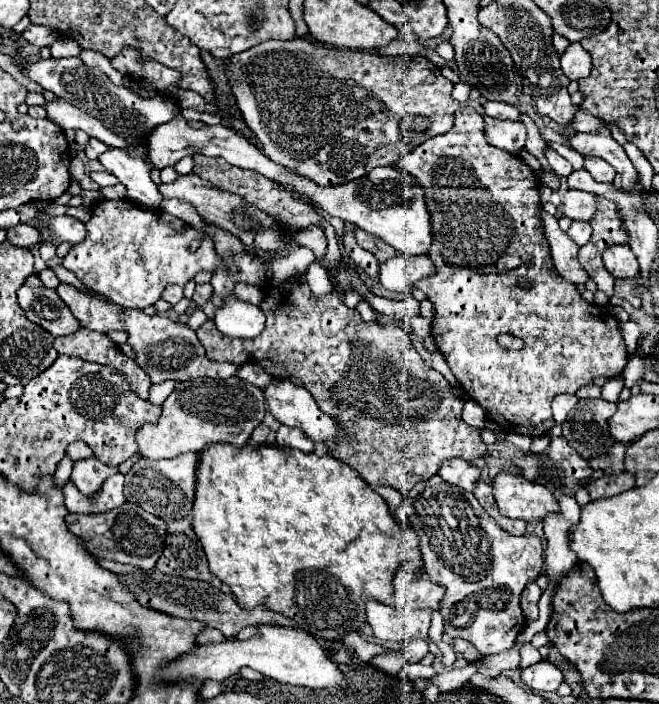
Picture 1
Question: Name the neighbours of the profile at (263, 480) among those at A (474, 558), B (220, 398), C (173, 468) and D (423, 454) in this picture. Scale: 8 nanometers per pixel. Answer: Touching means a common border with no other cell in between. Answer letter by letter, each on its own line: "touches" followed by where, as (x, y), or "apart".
A: touches (419, 545)
B: touches (226, 443)
C: touches (195, 482)
D: touches (351, 467)

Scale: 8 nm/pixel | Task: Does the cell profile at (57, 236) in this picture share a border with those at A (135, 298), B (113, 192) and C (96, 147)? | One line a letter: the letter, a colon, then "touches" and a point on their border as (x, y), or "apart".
A: touches (83, 238)
B: apart
C: apart

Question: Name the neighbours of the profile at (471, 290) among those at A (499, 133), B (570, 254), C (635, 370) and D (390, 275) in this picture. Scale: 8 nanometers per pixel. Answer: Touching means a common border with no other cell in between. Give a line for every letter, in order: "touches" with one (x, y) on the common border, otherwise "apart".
A: touches (494, 145)
B: touches (550, 254)
C: touches (625, 367)
D: touches (433, 274)

